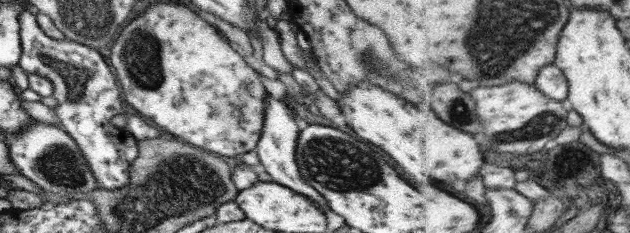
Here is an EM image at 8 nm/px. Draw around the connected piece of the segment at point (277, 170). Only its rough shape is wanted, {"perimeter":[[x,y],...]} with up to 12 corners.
{"perimeter":[[272,95],[255,147],[272,182],[326,201],[300,175],[296,113]]}

